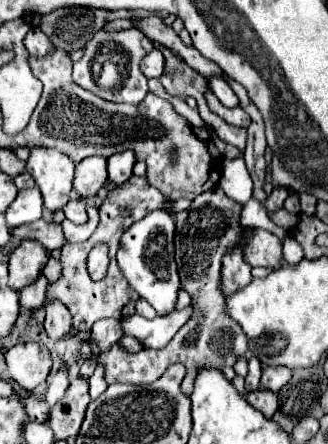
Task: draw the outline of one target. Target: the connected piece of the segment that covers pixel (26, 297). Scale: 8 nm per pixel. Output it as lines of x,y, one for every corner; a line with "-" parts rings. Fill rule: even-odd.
42,276
34,284
20,290
20,306
26,310
42,308
44,300
46,300
46,280
42,280

